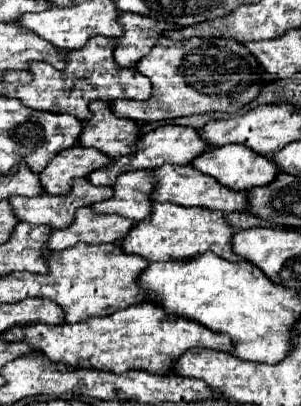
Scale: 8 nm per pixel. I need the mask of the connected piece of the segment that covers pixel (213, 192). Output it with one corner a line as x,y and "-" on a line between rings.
162,165
154,171
158,183
154,193
150,195
152,201
170,201
184,207
204,207
204,209
216,209
224,213
240,213
248,209
248,191
230,191
228,187
222,187
216,179
210,175
202,175
190,165

